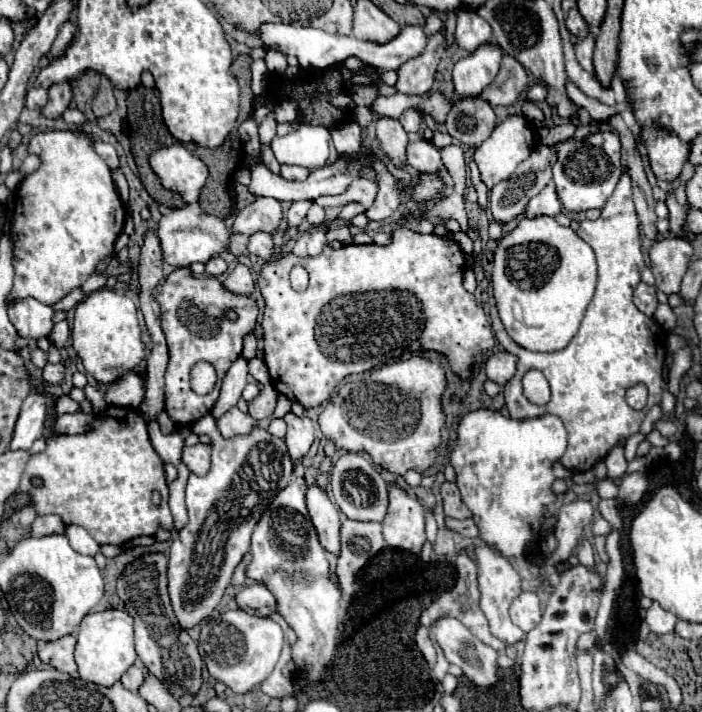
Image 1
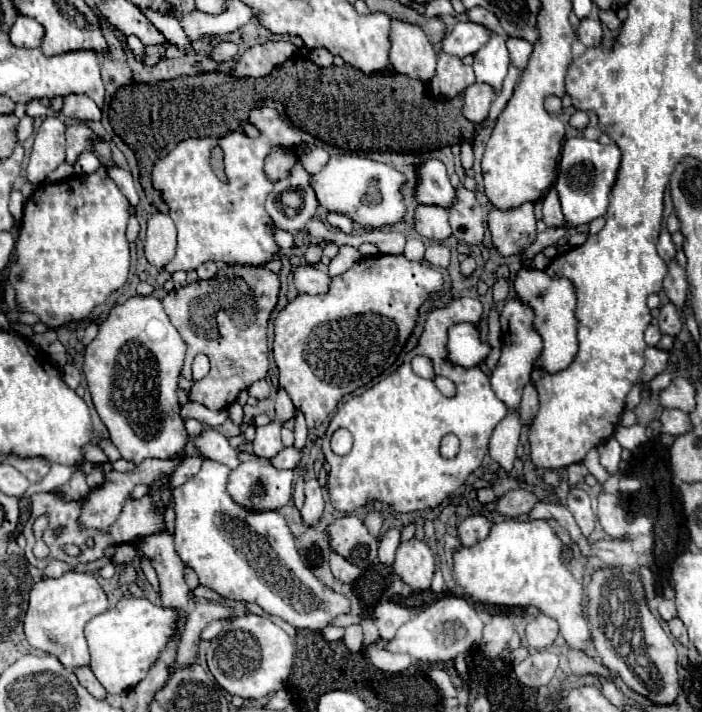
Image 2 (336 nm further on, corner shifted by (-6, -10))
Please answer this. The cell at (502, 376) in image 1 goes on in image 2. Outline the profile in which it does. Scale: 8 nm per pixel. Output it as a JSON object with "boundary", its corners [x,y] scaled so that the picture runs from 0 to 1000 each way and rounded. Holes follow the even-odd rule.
{"boundary":[[[729,420],[718,428],[718,434],[712,440],[712,454],[715,454],[715,499],[709,504],[707,518],[698,527],[698,538],[701,538],[707,558],[721,572],[738,574],[741,560],[744,560],[744,546],[755,535],[761,507],[764,507],[766,496],[772,493],[772,476],[769,476],[769,471],[764,471],[758,465],[758,437],[741,420]]]}

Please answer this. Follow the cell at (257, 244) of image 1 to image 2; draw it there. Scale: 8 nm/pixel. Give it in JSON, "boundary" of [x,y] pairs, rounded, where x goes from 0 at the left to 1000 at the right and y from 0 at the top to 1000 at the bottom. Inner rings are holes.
{"boundary":[[[422,372],[422,375],[416,375],[416,386],[419,386],[419,400],[422,400],[425,412],[456,414],[456,412],[467,409],[470,386],[453,381],[444,372]]]}

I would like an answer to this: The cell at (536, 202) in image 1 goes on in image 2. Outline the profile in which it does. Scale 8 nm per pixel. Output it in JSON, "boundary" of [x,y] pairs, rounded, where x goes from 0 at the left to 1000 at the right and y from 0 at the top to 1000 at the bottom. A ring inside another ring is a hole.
{"boundary":[[[786,263],[781,268],[781,274],[775,277],[775,291],[772,291],[772,310],[781,316],[781,319],[795,319],[798,313],[803,313],[803,302],[798,296],[798,282],[795,282],[795,271],[792,265]]]}

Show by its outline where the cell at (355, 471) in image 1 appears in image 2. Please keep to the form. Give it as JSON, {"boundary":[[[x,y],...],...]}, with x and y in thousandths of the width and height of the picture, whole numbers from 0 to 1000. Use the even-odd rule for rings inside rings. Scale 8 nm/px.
{"boundary":[[[524,718],[521,721],[521,729],[519,729],[519,737],[524,746],[530,746],[530,751],[541,751],[544,746],[544,737],[547,737],[547,723],[544,718]]]}

